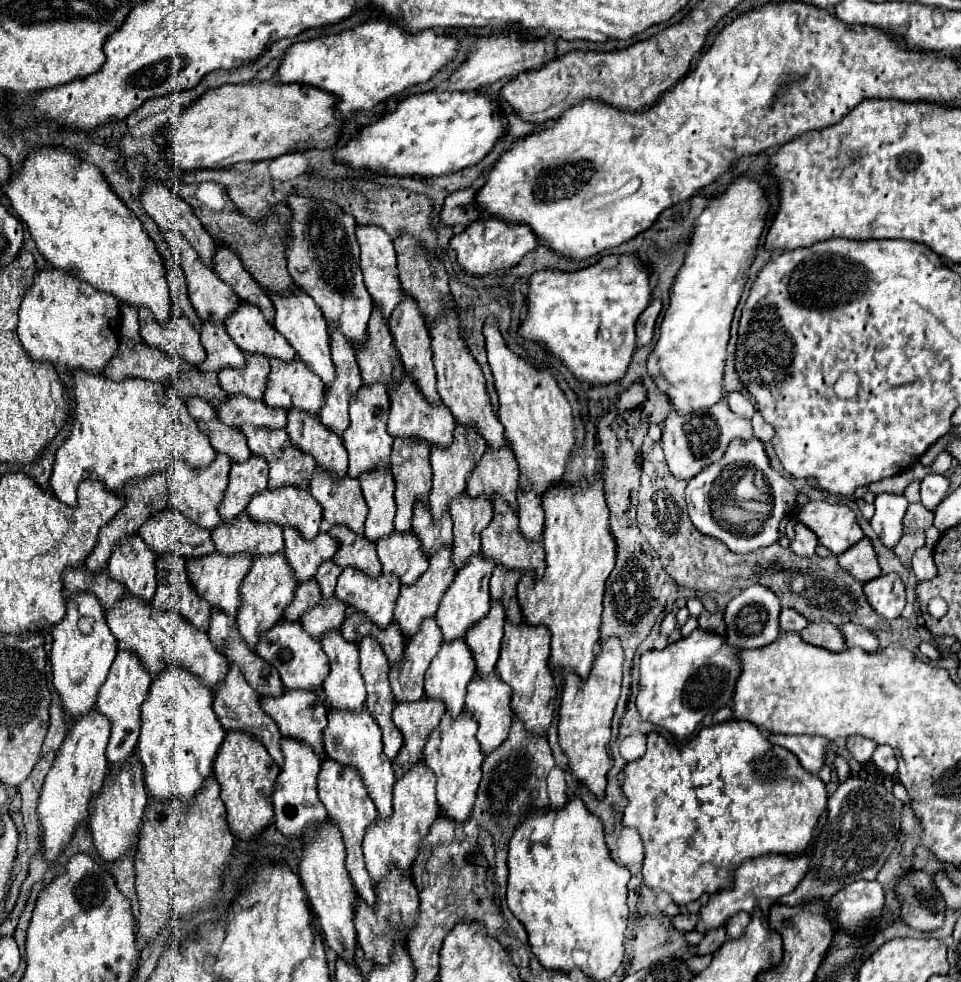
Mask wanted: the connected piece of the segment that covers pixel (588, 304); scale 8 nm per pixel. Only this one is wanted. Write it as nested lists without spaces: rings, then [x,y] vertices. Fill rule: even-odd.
[[[604,256],[594,266],[588,266],[578,272],[556,272],[540,270],[534,272],[528,280],[528,312],[524,322],[518,328],[518,334],[524,340],[540,344],[552,356],[556,356],[578,382],[590,386],[616,382],[626,374],[628,362],[636,348],[634,324],[642,310],[650,302],[650,284],[648,274],[640,270],[632,256]]]

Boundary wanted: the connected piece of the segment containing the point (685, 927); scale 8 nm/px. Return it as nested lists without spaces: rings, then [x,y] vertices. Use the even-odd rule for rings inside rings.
[[[684,912],[684,914],[678,914],[676,918],[672,918],[672,924],[674,924],[676,930],[680,930],[680,932],[686,934],[686,932],[696,930],[698,920],[700,920],[698,914],[688,914],[688,912]]]

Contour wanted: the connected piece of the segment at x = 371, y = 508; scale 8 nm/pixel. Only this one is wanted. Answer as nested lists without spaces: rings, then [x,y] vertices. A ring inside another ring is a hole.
[[[372,474],[360,482],[362,496],[368,504],[366,518],[366,538],[372,544],[388,538],[392,530],[392,520],[396,514],[394,506],[394,478],[384,478],[384,474]]]

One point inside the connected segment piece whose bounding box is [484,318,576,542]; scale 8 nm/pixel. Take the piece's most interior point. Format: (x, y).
(538, 425)

